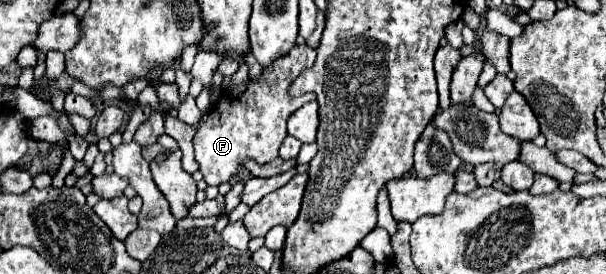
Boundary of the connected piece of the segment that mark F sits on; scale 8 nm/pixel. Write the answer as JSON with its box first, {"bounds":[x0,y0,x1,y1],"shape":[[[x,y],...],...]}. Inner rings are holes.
{"bounds":[178,45,316,185],"shape":[[[296,45],[284,57],[276,59],[272,67],[264,67],[258,79],[248,79],[242,85],[234,85],[226,89],[219,102],[209,112],[207,125],[198,125],[204,115],[200,113],[192,97],[178,107],[178,119],[196,129],[192,141],[194,153],[196,153],[196,161],[200,163],[204,181],[208,185],[220,185],[230,181],[238,173],[246,157],[254,157],[260,165],[278,157],[278,149],[284,137],[288,135],[286,133],[288,117],[304,103],[316,99],[314,93],[306,93],[302,97],[286,95],[286,87],[300,75],[300,71],[314,65],[314,55],[316,51],[312,47]]]}

